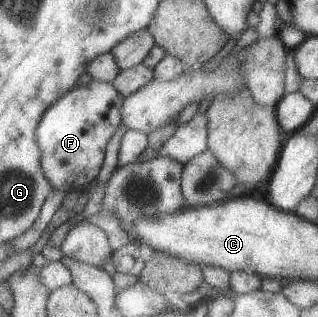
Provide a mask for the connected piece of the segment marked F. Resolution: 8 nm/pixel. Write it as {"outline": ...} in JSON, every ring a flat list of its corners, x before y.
{"outline":[[92,80,88,86,75,85,45,111,37,137,43,151,43,169,56,192,67,194,75,189,87,189,99,177,110,141,123,127,124,99,113,84]]}

